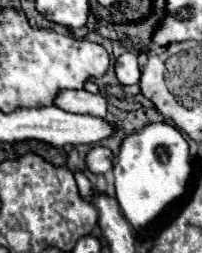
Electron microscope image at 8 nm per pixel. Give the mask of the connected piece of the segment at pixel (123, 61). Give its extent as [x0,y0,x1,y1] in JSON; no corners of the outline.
[115,53,141,85]

